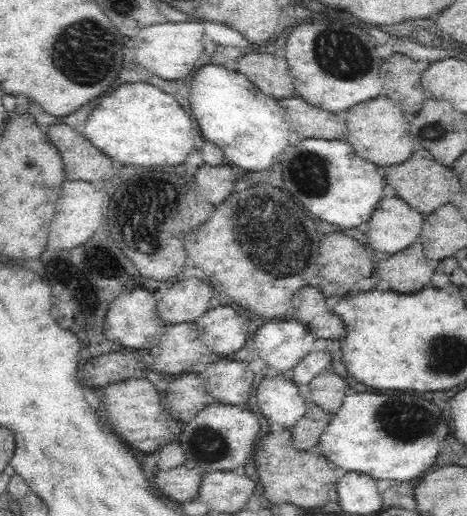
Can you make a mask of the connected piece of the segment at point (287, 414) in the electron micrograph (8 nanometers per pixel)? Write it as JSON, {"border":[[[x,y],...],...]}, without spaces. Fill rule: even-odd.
{"border":[[[280,374],[272,378],[265,376],[257,388],[256,396],[261,412],[274,428],[293,428],[308,410],[306,400],[300,395],[300,387],[293,383],[288,374]]]}

